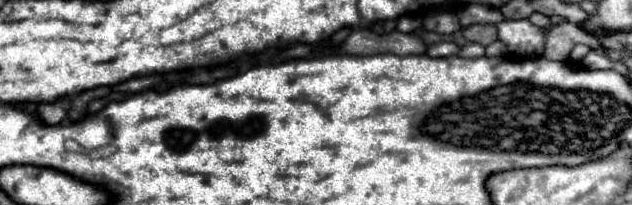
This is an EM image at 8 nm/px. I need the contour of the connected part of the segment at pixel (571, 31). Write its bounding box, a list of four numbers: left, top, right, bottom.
[545,21,603,61]

